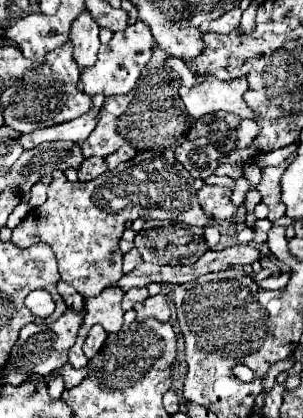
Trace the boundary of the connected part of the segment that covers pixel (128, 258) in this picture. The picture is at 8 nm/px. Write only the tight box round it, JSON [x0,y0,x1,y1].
[122,248,142,274]

